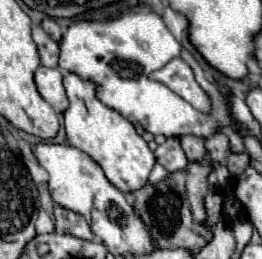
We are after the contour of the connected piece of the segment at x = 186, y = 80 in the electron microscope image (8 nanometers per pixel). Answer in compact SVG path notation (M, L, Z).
M173 58L171 62L167 62L167 66L157 70L155 74L151 74L151 78L159 80L167 88L171 88L175 94L179 94L183 100L187 100L199 112L209 114L211 102L209 102L207 94L201 90L201 86L195 82L191 68L181 58Z

